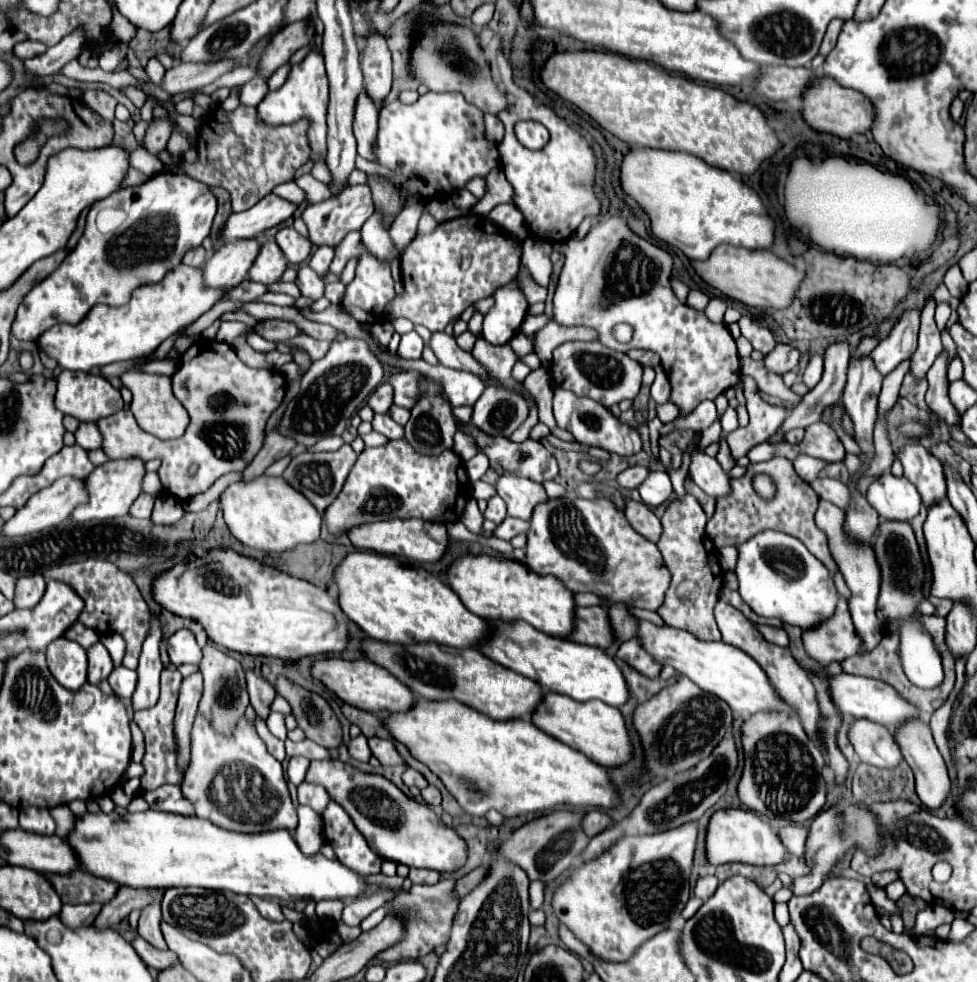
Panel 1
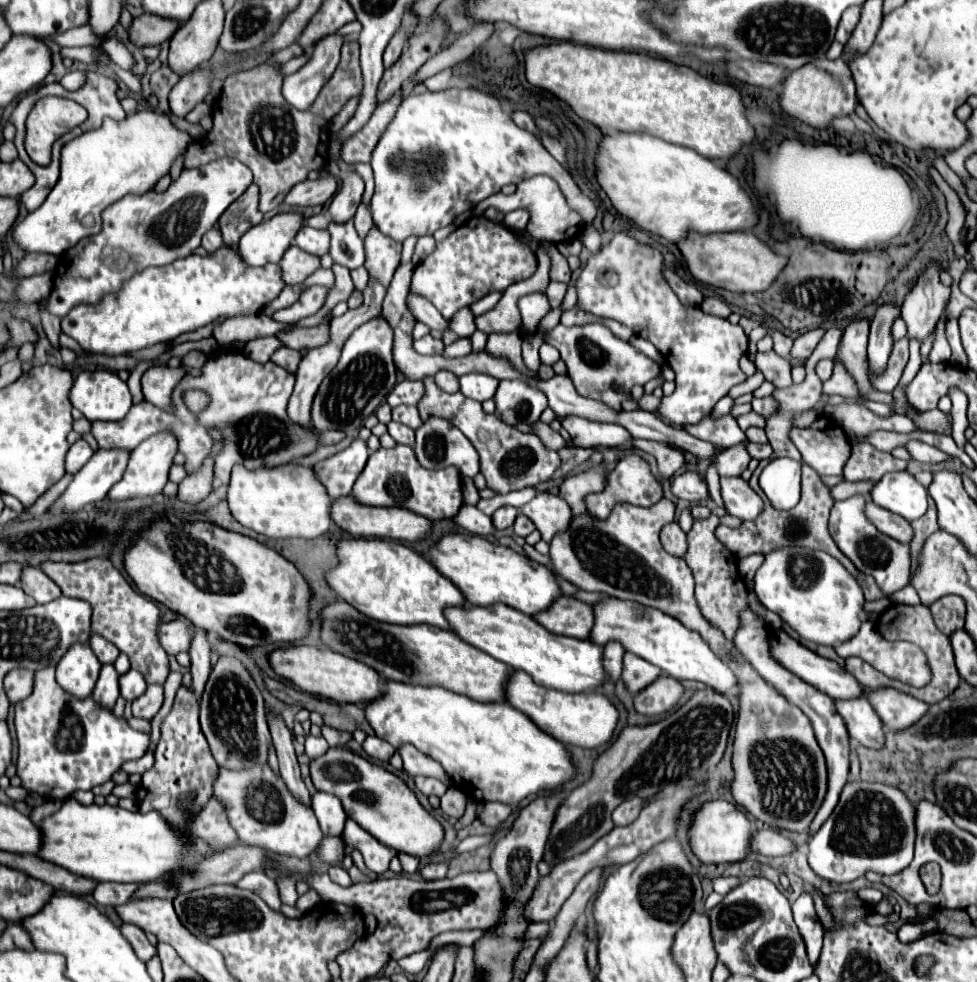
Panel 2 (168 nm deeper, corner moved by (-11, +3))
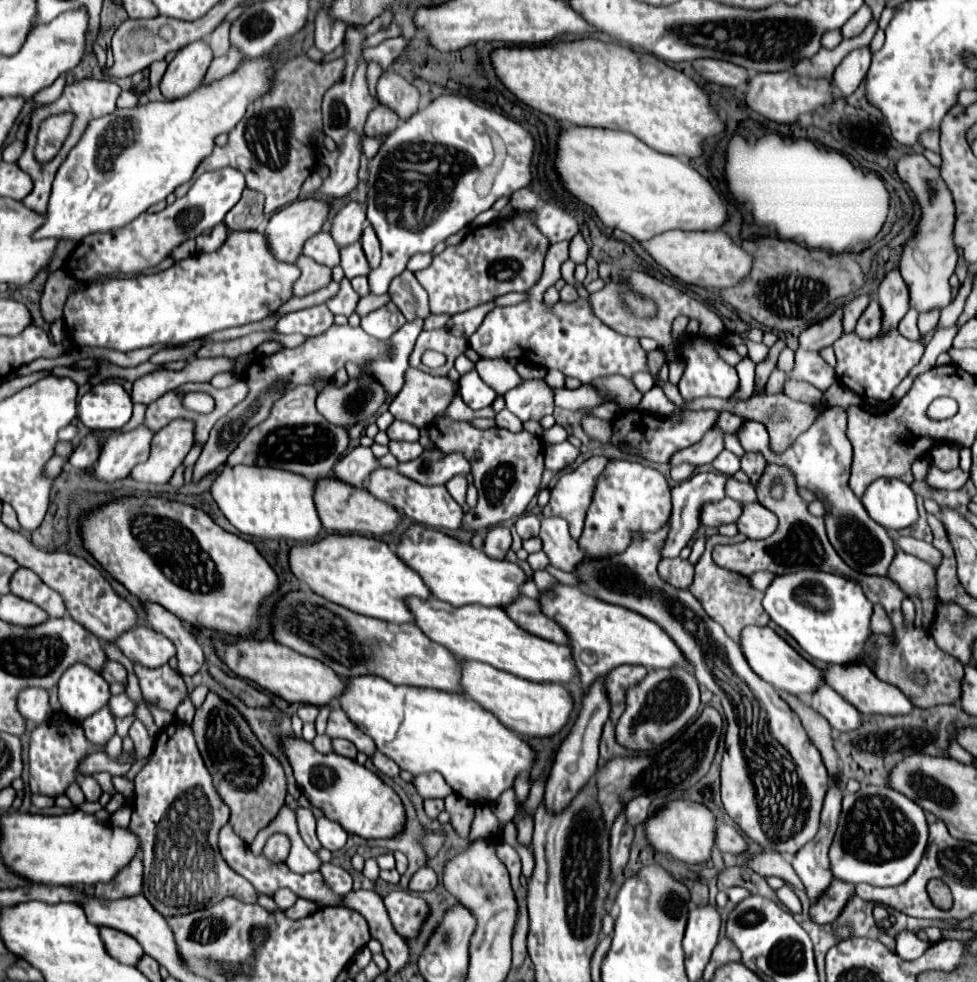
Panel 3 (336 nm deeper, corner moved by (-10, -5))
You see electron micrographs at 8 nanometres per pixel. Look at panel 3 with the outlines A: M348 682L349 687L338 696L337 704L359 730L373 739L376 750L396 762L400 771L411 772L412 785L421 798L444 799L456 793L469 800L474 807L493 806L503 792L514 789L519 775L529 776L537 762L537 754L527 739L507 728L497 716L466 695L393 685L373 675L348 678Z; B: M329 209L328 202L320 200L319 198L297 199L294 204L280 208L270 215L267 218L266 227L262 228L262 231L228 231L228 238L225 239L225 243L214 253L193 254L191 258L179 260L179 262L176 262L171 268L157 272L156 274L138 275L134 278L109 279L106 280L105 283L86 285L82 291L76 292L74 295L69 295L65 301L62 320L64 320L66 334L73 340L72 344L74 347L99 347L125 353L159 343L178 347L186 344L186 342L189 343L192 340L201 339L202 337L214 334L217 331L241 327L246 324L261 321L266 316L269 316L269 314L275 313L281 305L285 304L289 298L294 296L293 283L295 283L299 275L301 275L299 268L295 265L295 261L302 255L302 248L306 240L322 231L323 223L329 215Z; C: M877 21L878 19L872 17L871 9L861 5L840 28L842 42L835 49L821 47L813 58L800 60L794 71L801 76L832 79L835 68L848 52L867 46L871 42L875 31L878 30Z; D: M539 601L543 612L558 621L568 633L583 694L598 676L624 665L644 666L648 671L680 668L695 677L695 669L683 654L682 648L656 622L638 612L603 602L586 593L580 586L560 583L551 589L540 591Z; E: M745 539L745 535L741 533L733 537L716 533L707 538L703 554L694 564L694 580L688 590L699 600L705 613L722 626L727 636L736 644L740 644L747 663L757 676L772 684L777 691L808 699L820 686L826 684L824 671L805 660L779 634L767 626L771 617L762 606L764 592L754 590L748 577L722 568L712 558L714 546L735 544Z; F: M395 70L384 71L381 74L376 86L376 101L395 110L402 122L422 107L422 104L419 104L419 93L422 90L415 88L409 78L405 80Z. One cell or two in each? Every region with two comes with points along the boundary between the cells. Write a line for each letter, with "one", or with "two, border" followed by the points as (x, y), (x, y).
A: two, border (412, 775), (436, 770), (454, 792)
B: two, border (262, 231), (270, 253), (278, 261), (294, 263)
C: two, border (872, 17), (857, 35), (842, 39)
D: one
E: two, border (766, 626), (748, 625), (741, 632), (739, 637), (740, 643)
F: one

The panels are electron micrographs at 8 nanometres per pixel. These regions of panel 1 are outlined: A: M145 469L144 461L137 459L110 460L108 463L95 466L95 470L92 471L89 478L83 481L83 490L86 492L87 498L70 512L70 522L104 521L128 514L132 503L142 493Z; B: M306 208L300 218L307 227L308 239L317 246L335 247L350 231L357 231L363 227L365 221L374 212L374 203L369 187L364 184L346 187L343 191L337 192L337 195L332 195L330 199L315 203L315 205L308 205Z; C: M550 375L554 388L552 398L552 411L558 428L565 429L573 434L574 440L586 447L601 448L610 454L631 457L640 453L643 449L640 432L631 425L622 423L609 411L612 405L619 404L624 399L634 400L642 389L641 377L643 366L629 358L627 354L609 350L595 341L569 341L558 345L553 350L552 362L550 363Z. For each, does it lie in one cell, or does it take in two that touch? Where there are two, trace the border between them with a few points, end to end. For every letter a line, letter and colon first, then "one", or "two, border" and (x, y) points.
A: one
B: one
C: two, border (554, 386), (560, 386), (571, 390), (575, 394), (593, 398), (608, 408)

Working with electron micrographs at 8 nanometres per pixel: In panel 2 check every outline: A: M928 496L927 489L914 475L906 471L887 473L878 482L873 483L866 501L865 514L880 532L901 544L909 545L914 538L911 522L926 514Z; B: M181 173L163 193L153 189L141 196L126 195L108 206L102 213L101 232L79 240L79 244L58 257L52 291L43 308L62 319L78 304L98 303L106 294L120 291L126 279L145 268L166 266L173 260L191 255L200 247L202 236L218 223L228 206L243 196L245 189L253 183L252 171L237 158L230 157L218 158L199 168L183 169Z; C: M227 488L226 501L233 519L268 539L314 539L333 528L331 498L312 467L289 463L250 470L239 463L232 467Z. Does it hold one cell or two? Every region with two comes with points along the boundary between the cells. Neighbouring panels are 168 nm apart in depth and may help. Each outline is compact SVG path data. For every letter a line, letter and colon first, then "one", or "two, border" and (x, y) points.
A: two, border (868, 498), (877, 505), (904, 517), (910, 523)
B: one
C: one

